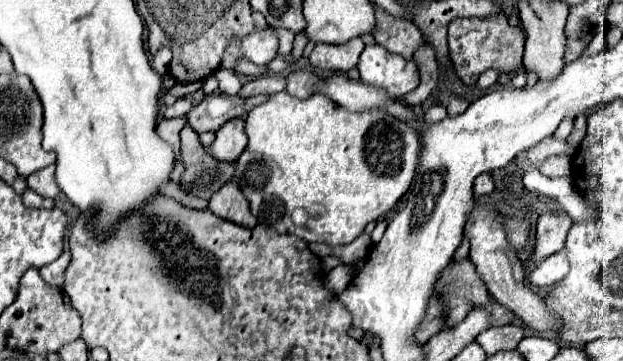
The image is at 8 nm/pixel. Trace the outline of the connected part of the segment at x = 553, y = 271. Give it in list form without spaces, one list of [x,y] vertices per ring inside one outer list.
[[[556,252],[548,256],[542,264],[536,266],[536,270],[530,274],[530,282],[534,286],[554,286],[570,272],[570,262],[566,258],[566,252]]]

